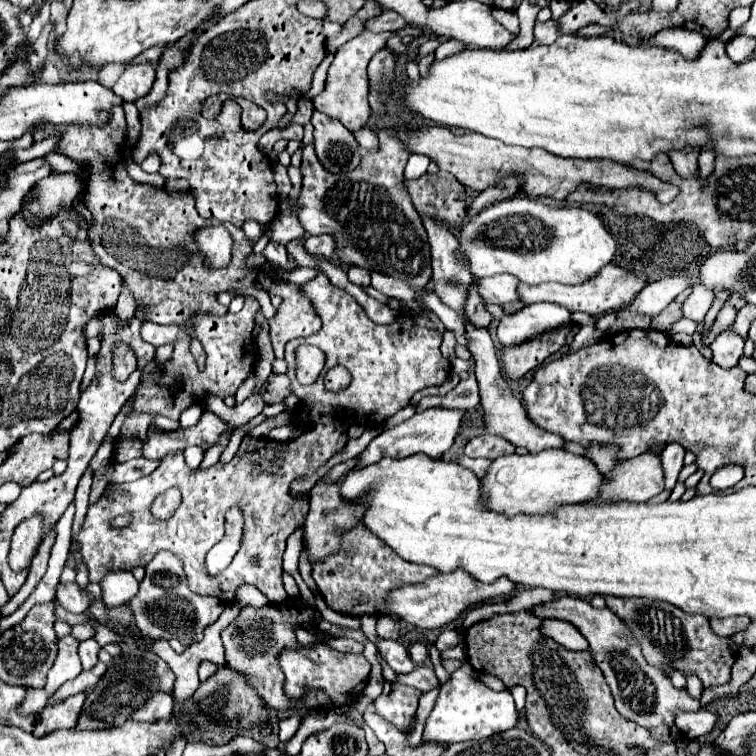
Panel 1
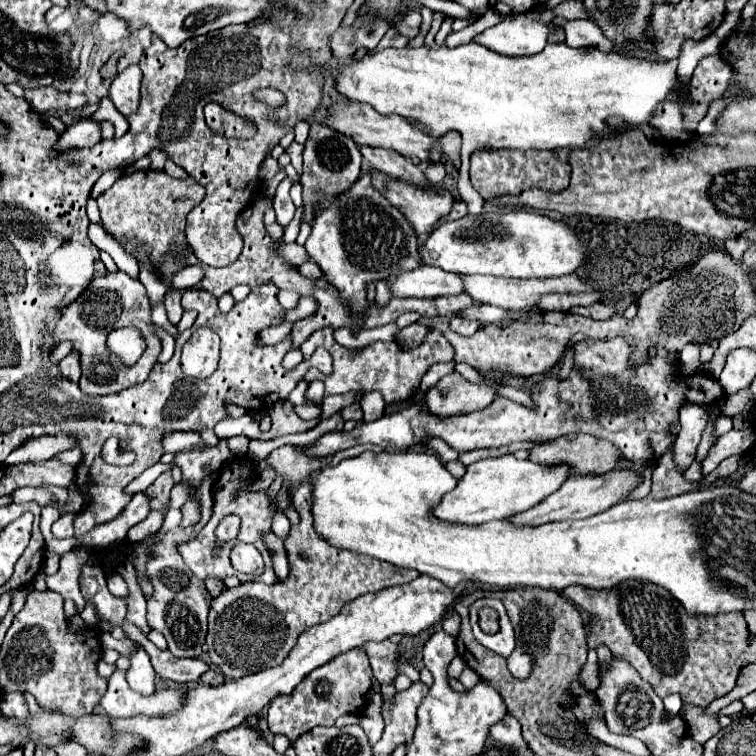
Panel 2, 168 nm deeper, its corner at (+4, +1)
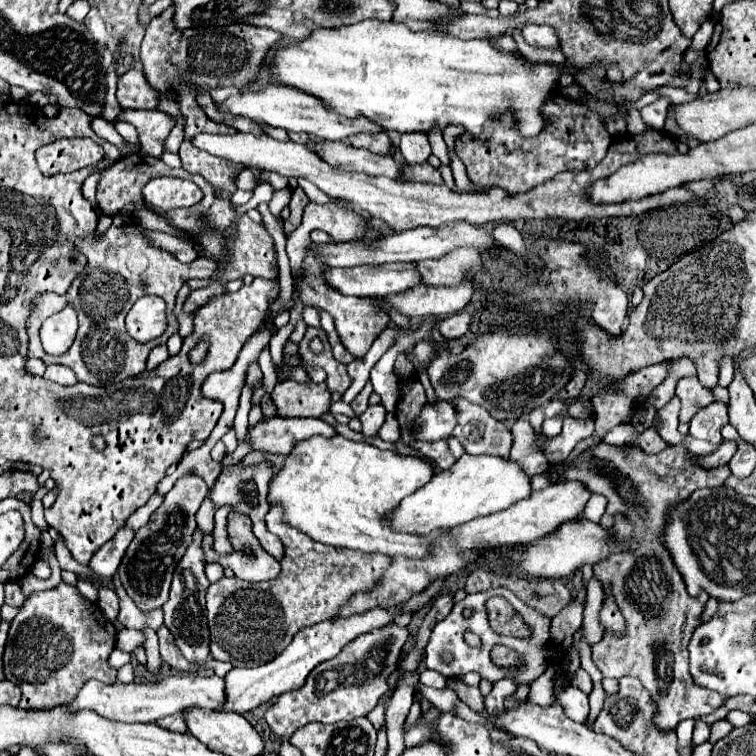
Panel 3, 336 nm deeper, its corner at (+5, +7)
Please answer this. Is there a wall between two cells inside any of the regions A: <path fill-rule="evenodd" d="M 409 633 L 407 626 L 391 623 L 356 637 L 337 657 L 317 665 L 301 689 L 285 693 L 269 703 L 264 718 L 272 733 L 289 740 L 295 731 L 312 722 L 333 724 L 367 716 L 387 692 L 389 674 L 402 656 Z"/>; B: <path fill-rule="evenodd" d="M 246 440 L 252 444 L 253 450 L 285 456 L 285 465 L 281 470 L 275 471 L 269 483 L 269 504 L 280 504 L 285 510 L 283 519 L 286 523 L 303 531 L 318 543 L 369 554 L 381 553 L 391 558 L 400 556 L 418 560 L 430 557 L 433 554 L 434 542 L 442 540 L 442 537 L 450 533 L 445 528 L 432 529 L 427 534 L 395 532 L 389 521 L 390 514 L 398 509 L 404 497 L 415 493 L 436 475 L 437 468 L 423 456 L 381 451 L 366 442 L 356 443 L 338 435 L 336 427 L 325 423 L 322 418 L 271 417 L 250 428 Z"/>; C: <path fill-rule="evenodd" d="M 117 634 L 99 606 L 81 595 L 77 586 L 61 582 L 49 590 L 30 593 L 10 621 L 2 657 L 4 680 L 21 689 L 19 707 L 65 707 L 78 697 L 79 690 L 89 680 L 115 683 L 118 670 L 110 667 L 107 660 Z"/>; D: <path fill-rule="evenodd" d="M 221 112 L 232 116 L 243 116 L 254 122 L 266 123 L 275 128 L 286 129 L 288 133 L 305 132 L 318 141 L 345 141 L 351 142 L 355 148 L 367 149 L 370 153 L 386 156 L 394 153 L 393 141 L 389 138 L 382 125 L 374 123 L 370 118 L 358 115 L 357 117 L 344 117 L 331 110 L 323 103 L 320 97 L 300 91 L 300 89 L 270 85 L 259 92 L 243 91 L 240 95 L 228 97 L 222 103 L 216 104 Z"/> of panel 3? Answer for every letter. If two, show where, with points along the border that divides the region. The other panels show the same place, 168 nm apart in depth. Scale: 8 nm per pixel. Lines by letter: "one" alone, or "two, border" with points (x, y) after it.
A: one
B: two, border (336, 434), (329, 437), (321, 435), (311, 436), (302, 440), (285, 456)
C: one
D: two, border (385, 132), (360, 132), (347, 139)

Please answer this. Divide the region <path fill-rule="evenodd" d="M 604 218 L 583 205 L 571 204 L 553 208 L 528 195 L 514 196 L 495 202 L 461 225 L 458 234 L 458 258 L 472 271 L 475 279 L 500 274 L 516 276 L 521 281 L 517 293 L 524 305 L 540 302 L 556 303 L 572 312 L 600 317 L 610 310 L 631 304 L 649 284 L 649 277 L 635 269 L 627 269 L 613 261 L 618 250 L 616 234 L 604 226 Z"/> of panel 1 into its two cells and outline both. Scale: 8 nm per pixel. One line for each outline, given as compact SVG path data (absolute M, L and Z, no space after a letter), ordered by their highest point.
M528 195L514 196L495 202L461 225L458 234L458 258L472 271L475 279L500 274L516 276L521 282L536 285L557 282L565 285L583 284L591 280L604 266L613 262L618 250L616 234L604 226L604 218L596 215L583 205L571 204L563 208L553 208Z
M613 261L604 266L593 276L591 280L584 281L583 284L565 285L557 282L540 283L528 285L521 282L517 293L524 305L530 305L540 302L556 303L568 308L572 312L588 313L588 315L597 315L600 317L610 310L620 309L621 306L631 304L640 291L649 284L649 277L635 269L627 269L619 266Z

